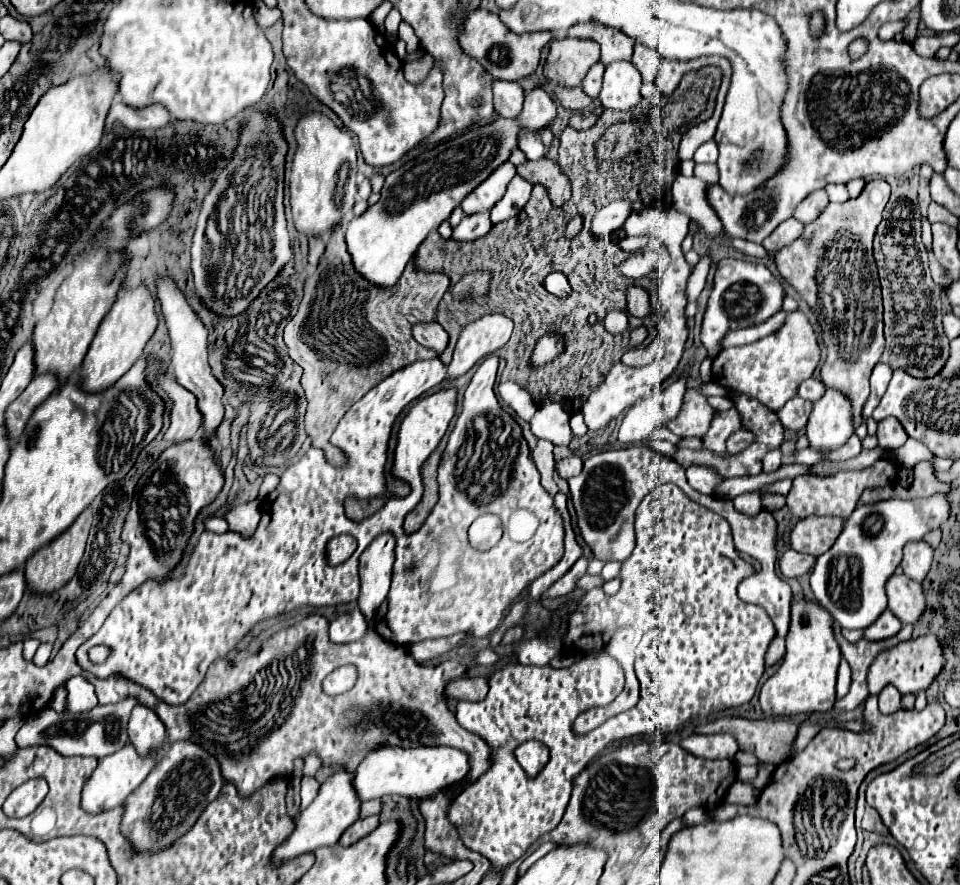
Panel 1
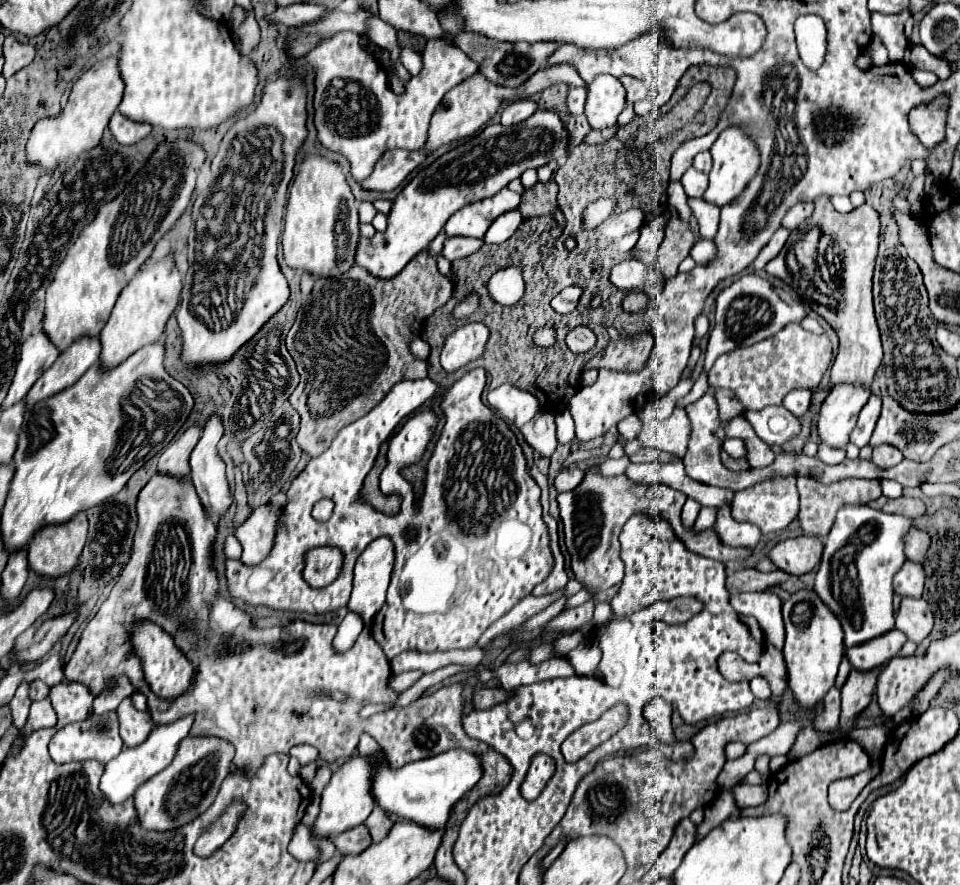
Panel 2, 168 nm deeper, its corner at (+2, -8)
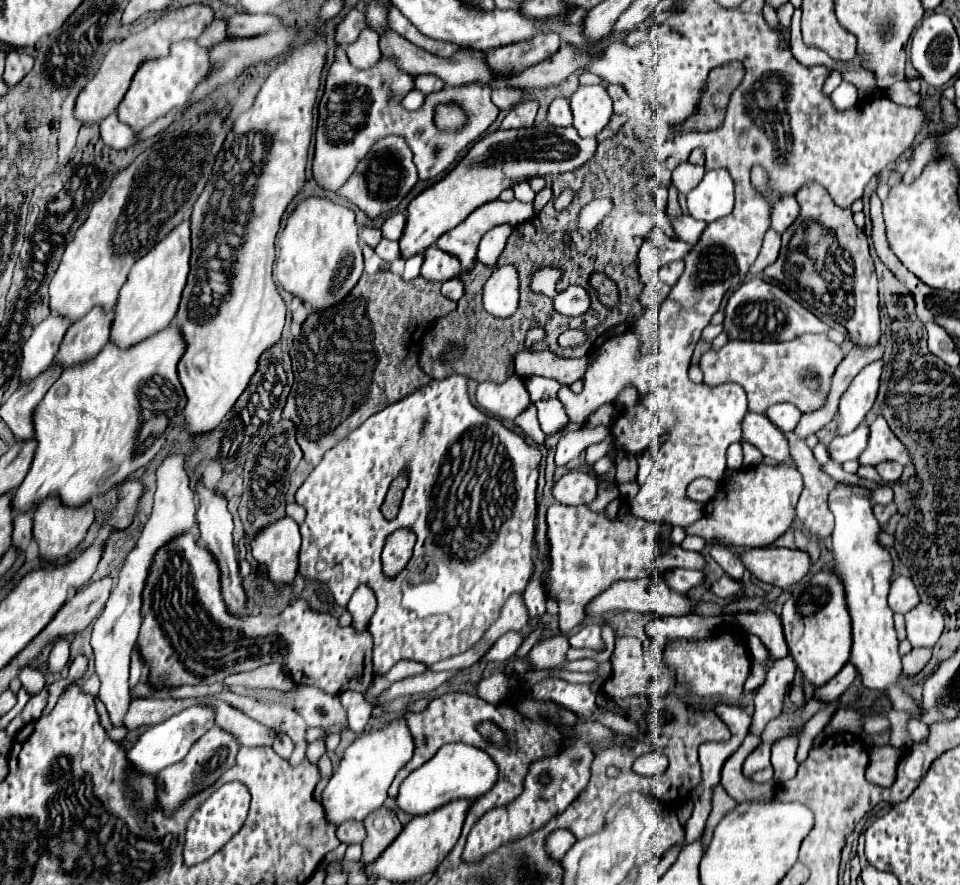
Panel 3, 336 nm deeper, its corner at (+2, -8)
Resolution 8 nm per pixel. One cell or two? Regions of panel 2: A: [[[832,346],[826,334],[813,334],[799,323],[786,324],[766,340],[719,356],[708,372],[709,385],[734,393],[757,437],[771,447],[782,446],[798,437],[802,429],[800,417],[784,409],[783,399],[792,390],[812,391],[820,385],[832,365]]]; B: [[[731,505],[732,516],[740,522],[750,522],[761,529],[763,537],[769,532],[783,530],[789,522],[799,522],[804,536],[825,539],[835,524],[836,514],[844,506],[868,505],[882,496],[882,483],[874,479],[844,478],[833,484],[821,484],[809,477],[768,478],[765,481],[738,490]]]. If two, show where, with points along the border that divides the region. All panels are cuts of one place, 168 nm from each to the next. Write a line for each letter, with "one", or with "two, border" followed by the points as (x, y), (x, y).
A: two, border (781, 405), (771, 405), (757, 410), (745, 410)
B: two, border (796, 478), (799, 509), (795, 516), (795, 521)

